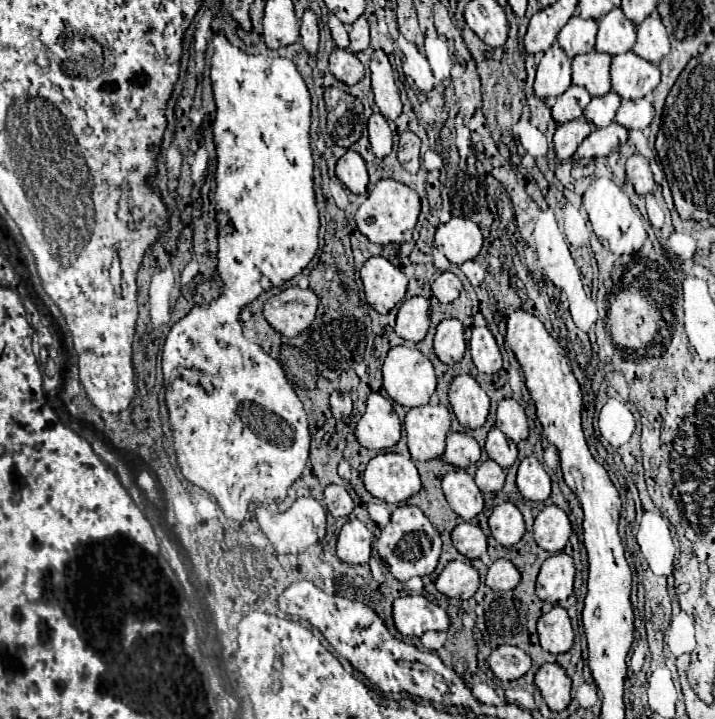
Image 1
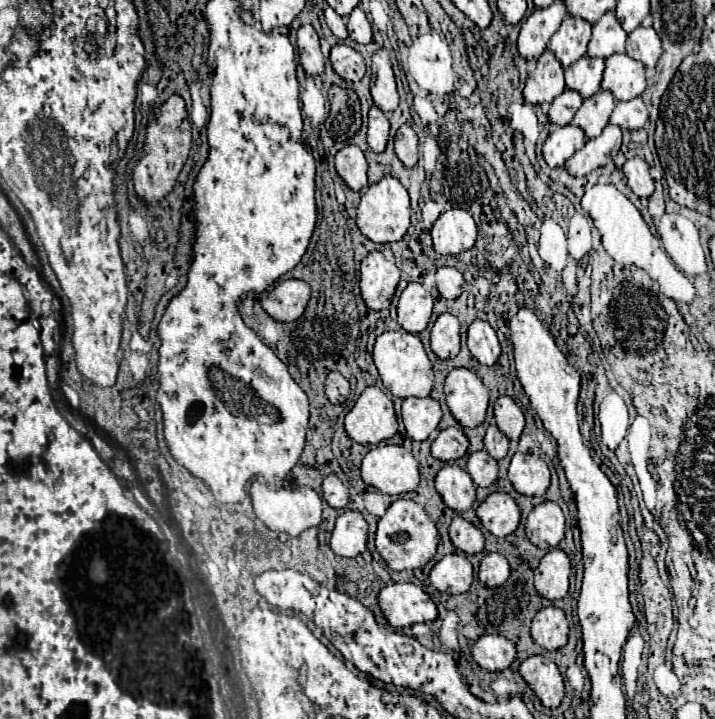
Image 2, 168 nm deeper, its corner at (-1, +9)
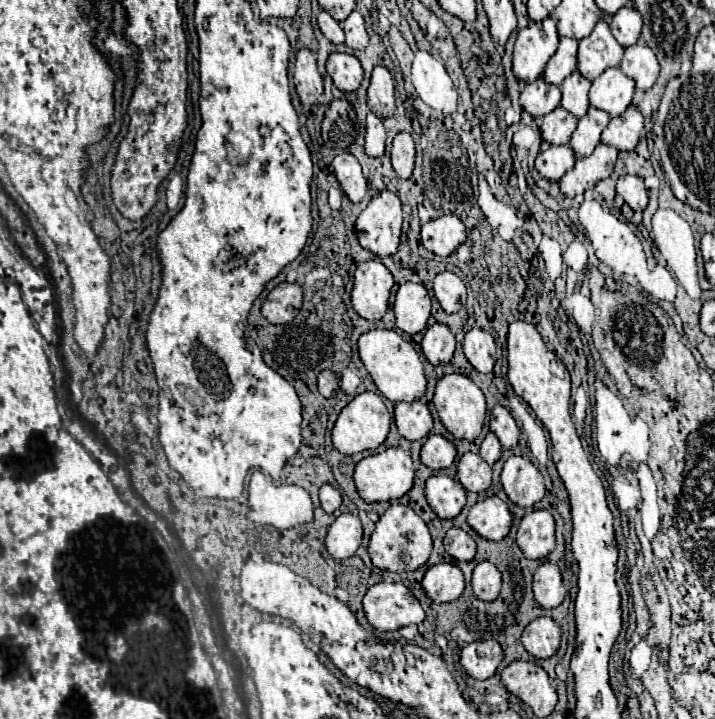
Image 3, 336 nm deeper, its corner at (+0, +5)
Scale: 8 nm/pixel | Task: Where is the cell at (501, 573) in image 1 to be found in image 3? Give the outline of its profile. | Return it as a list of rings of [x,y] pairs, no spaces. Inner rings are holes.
[[[479,562],[473,570],[471,586],[479,600],[493,602],[501,590],[501,574],[497,572],[497,568],[491,562]]]

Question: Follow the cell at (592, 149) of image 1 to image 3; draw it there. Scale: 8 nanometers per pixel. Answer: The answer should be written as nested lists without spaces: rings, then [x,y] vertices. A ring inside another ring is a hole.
[[[599,144],[593,154],[579,158],[561,180],[559,180],[559,190],[567,198],[575,198],[577,194],[583,194],[585,190],[593,188],[597,182],[605,180],[607,176],[613,174],[617,160],[617,150],[609,148],[605,144]]]

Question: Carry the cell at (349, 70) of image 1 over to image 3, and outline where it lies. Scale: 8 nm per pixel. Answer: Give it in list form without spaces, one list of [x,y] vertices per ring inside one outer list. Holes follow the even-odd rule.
[[[333,52],[327,60],[327,74],[341,92],[355,92],[363,80],[361,62],[353,54]]]

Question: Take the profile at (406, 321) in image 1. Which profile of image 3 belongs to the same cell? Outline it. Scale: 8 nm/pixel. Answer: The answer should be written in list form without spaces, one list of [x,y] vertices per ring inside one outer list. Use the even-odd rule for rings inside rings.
[[[405,282],[397,290],[393,310],[397,328],[407,334],[417,334],[427,326],[431,314],[431,296],[427,294],[423,284]]]

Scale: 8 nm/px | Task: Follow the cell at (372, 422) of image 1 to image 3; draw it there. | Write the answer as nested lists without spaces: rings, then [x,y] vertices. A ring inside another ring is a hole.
[[[363,392],[359,396],[355,396],[339,414],[333,430],[331,430],[331,440],[333,446],[341,452],[341,454],[357,454],[357,452],[365,452],[365,450],[373,450],[377,446],[381,446],[389,434],[389,424],[391,424],[391,416],[381,400],[379,394],[375,392]]]

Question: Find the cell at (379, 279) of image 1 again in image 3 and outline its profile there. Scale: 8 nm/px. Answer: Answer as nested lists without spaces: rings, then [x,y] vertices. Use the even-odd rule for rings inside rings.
[[[367,260],[357,266],[351,306],[365,320],[381,320],[389,308],[389,292],[393,286],[393,276],[379,260]]]

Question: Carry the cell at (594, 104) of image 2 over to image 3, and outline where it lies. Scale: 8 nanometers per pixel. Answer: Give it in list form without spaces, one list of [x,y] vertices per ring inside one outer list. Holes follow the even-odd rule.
[[[589,108],[587,114],[583,118],[579,118],[577,130],[573,132],[571,142],[569,142],[569,146],[577,158],[589,156],[595,150],[595,146],[599,144],[601,132],[607,124],[609,124],[609,114],[601,112],[597,108]]]

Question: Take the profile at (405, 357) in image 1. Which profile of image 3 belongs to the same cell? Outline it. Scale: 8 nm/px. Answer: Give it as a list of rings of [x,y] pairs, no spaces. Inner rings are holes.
[[[381,328],[369,330],[369,332],[361,334],[357,346],[359,346],[361,362],[365,364],[375,386],[379,388],[379,392],[387,400],[391,400],[391,402],[413,402],[425,394],[427,382],[425,382],[423,364],[419,360],[419,354],[395,330],[381,330]]]

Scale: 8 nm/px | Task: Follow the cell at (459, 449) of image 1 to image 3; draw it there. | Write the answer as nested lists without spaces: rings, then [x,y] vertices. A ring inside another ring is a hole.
[[[437,434],[429,436],[421,448],[421,462],[431,470],[449,468],[453,464],[455,456],[457,456],[455,446],[447,438],[437,436]]]

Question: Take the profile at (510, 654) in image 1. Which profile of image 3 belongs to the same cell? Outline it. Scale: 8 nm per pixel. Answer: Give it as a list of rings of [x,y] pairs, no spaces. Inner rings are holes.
[[[475,640],[461,650],[461,666],[475,680],[487,680],[503,660],[503,648],[495,640]]]

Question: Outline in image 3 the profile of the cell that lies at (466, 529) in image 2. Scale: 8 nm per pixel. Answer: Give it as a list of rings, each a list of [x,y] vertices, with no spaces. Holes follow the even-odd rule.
[[[453,526],[443,538],[443,546],[445,552],[459,562],[471,562],[475,558],[475,540],[461,528]]]

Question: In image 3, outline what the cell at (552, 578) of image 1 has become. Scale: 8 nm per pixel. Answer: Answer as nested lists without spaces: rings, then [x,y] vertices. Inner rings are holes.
[[[543,562],[533,576],[533,598],[539,608],[557,608],[565,598],[561,572],[555,564]]]

